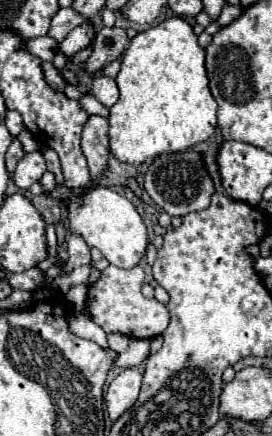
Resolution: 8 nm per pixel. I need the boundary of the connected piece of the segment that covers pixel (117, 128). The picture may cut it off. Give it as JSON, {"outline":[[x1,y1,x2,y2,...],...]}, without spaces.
{"outline":[[169,17,163,23,137,33,121,57,121,69,115,77,119,101,109,109,109,151,123,163,141,165,163,153,185,151,207,141,217,127,217,103,209,91,205,73,205,51,197,45,193,27,183,17]]}

